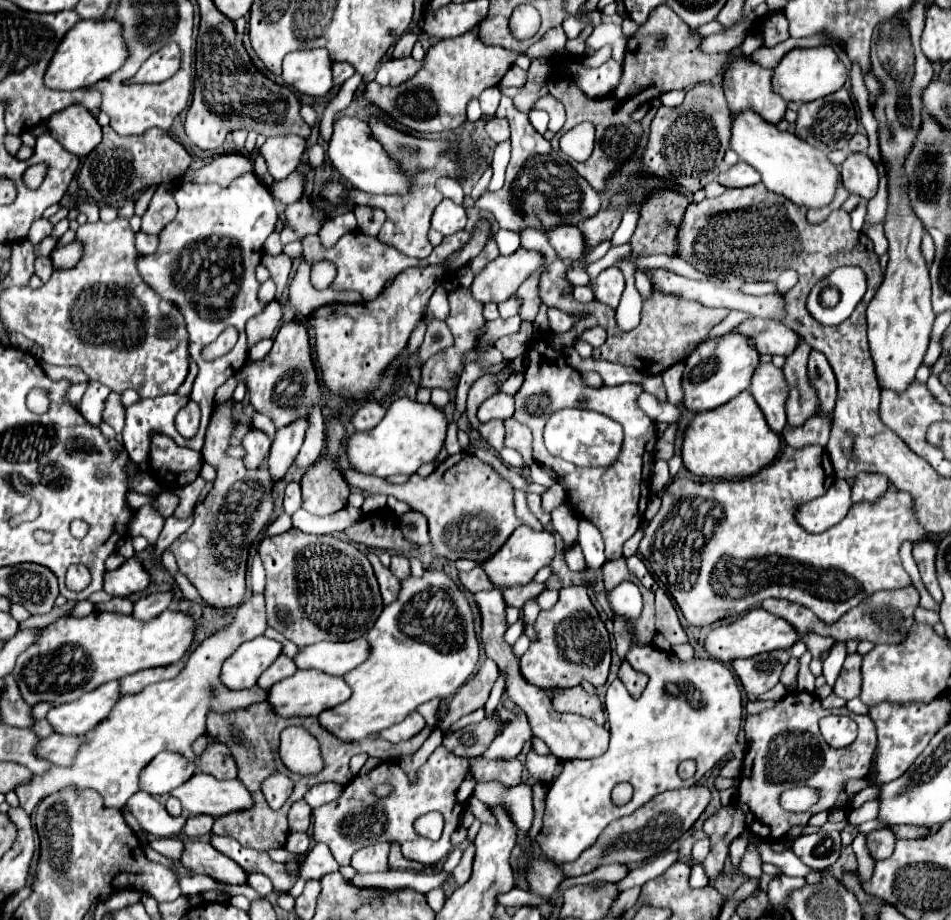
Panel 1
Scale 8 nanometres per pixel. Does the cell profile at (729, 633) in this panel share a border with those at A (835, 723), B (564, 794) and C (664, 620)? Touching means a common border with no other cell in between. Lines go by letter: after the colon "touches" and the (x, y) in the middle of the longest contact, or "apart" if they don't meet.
A: apart
B: touches (719, 660)
C: apart

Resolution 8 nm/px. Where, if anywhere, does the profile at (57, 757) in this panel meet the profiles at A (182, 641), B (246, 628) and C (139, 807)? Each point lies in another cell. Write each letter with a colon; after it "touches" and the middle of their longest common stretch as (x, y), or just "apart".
A: apart
B: touches (74, 756)
C: apart

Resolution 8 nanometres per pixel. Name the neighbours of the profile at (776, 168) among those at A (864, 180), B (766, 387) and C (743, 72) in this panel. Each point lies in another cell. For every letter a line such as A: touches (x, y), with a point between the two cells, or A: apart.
A: touches (838, 175)
B: apart
C: touches (757, 114)

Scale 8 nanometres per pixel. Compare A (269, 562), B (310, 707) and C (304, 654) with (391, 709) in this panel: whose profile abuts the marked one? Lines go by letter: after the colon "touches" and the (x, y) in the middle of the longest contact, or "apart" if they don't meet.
A: touches (375, 621)
B: touches (343, 701)
C: touches (361, 661)

